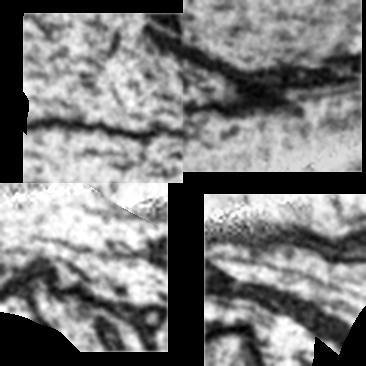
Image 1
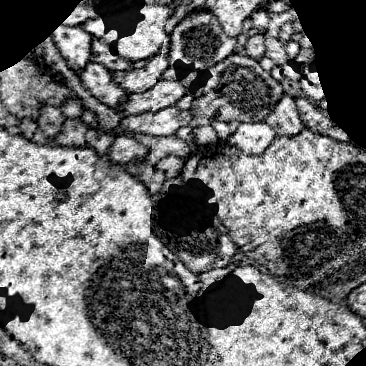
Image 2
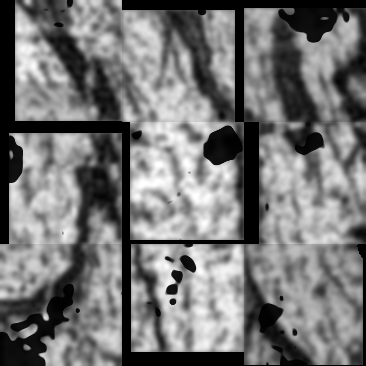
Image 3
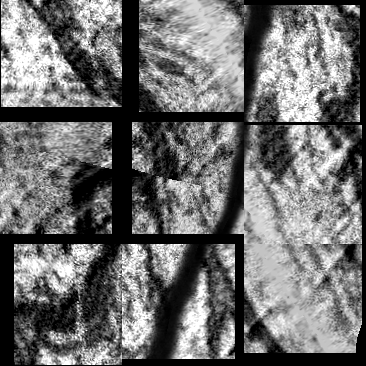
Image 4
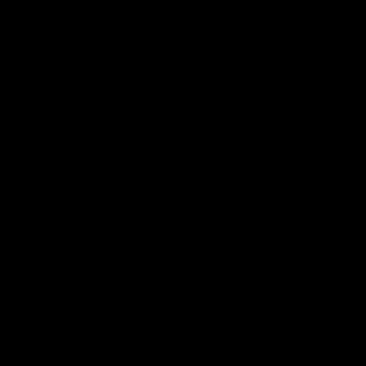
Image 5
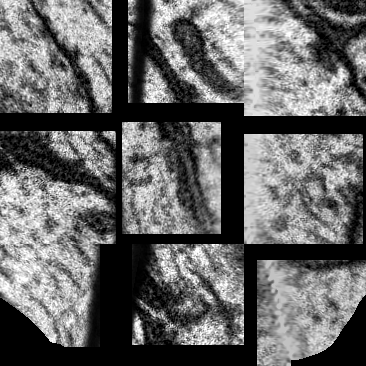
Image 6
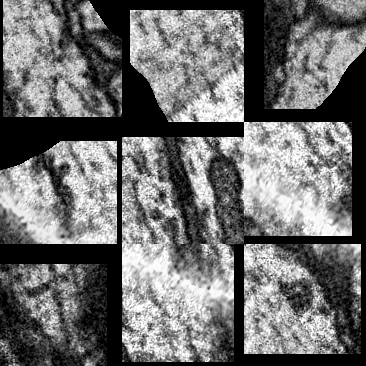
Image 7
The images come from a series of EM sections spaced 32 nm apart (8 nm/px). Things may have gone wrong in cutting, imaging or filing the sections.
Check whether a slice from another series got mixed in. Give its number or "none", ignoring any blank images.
2

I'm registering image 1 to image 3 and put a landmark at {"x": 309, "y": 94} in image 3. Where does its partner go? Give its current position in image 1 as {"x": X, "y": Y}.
{"x": 238, "y": 298}

